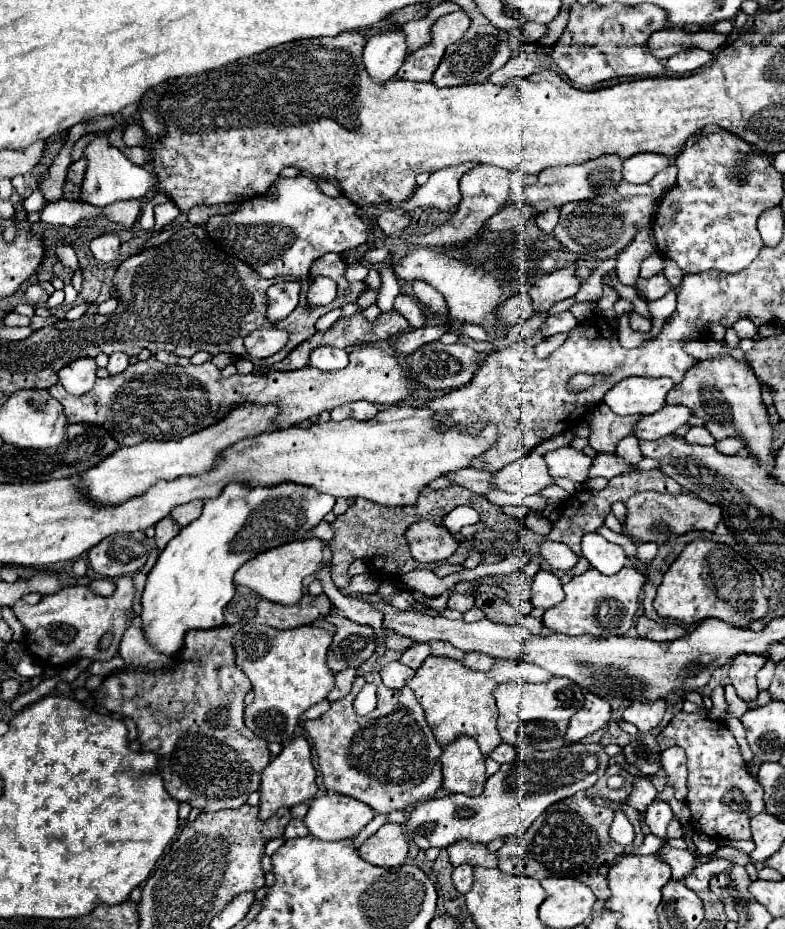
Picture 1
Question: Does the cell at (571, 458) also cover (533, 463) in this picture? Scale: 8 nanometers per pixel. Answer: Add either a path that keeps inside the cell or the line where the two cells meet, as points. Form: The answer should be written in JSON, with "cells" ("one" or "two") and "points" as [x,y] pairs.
{"cells":"two","points":[[553,479],[548,472],[544,454],[571,445]]}

